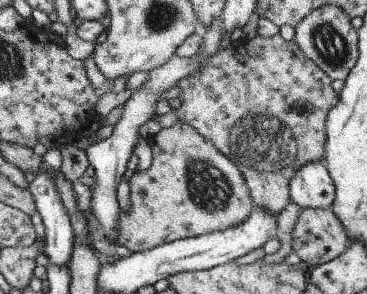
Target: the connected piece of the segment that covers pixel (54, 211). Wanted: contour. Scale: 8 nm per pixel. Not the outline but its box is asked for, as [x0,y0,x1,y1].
[28,148,74,269]

